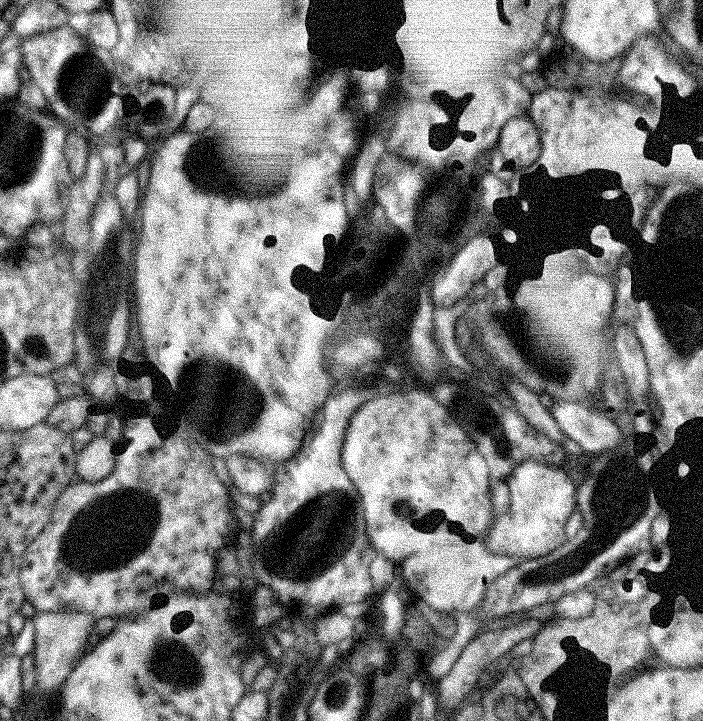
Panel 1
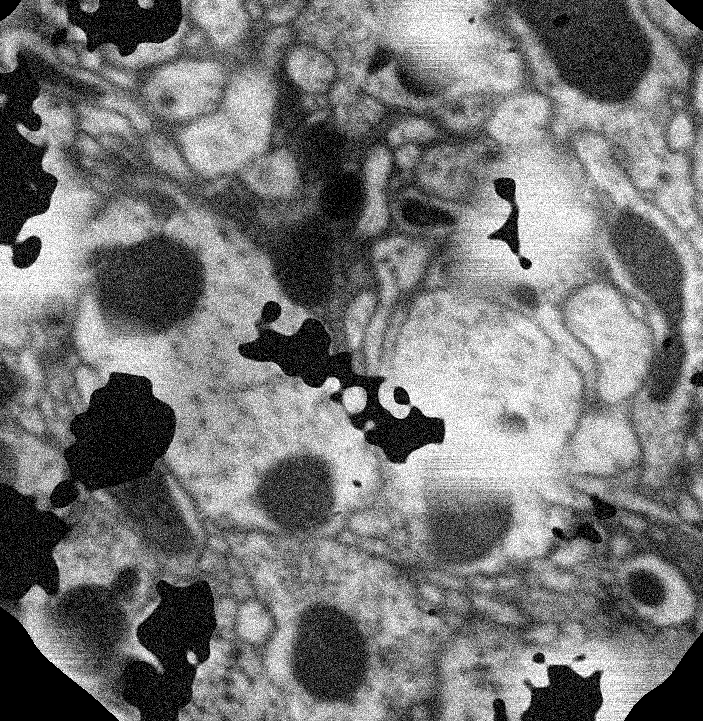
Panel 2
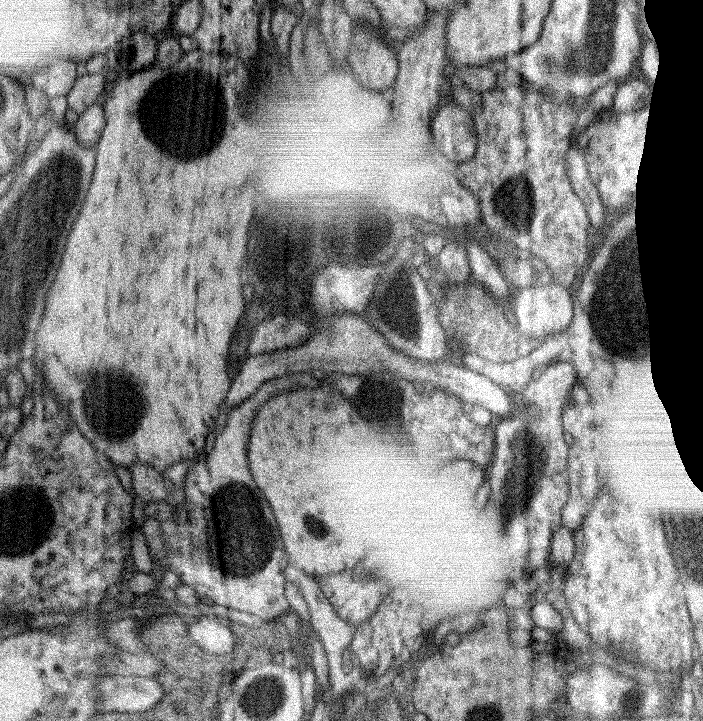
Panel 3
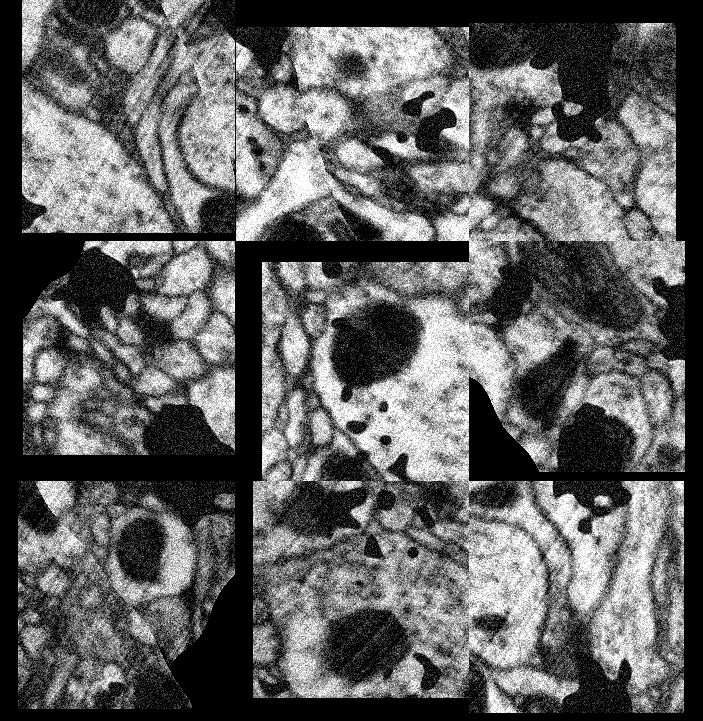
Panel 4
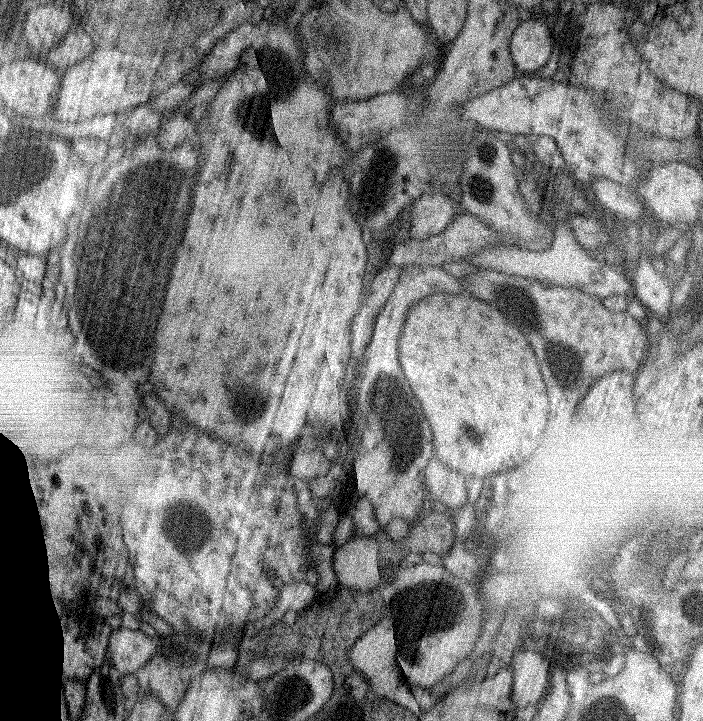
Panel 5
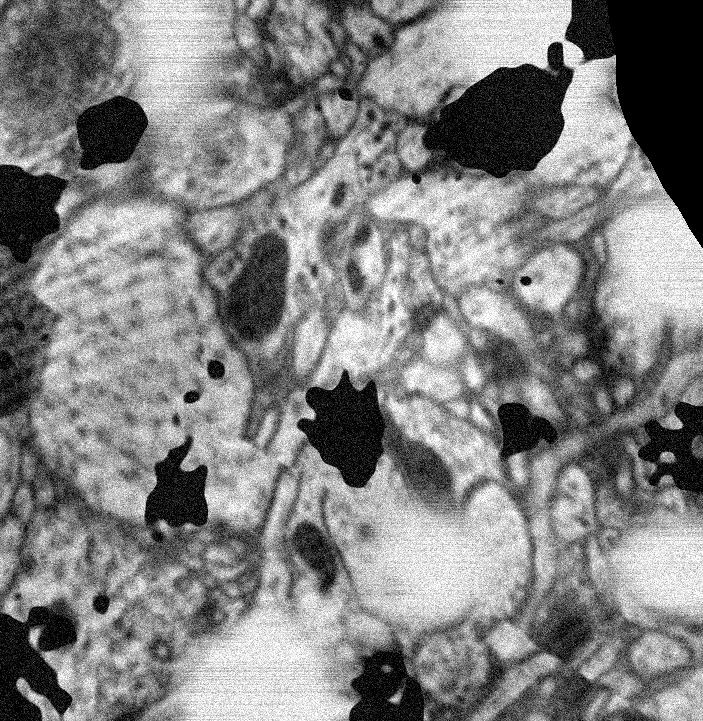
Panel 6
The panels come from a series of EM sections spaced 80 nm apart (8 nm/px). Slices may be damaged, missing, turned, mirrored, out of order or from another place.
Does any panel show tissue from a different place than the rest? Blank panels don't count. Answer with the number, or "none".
none

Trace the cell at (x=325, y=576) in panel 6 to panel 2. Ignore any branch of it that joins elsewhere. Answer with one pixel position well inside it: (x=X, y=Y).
(x=467, y=514)

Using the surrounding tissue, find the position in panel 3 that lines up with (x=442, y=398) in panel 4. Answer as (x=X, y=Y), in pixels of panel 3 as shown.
(x=163, y=219)

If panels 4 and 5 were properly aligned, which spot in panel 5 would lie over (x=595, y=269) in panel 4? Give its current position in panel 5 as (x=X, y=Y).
(x=142, y=305)

